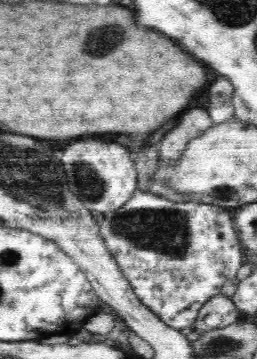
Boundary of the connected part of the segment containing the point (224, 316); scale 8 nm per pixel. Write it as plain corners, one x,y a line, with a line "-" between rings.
220,293
202,306
192,327
200,331
226,328
240,320
239,314
232,298

